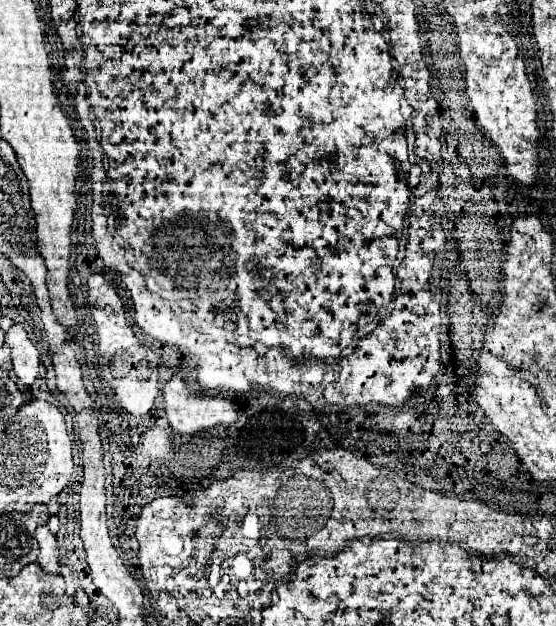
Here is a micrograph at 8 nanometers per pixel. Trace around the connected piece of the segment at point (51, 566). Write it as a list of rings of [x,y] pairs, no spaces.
[[[38,525],[36,527],[36,537],[40,541],[40,555],[38,563],[42,565],[44,571],[48,573],[58,573],[58,543],[56,535],[48,529],[48,525]]]

